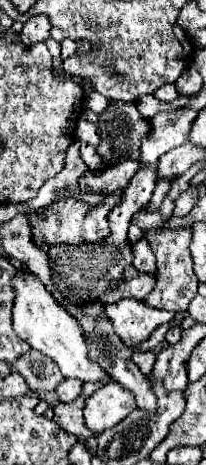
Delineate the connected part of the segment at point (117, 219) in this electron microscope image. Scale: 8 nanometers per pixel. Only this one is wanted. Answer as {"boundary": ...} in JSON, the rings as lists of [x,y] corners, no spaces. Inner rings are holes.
{"boundary":[[[144,167],[140,169],[132,179],[130,185],[124,189],[122,203],[114,207],[108,215],[108,225],[110,225],[110,235],[98,243],[88,243],[88,245],[52,245],[48,249],[48,259],[50,259],[50,269],[54,271],[54,287],[62,293],[62,297],[68,303],[82,305],[82,303],[94,303],[100,301],[100,297],[116,283],[122,281],[124,269],[132,265],[134,259],[134,249],[128,243],[128,227],[130,219],[134,213],[138,213],[152,197],[152,191],[156,187],[156,175],[154,167]]]}

